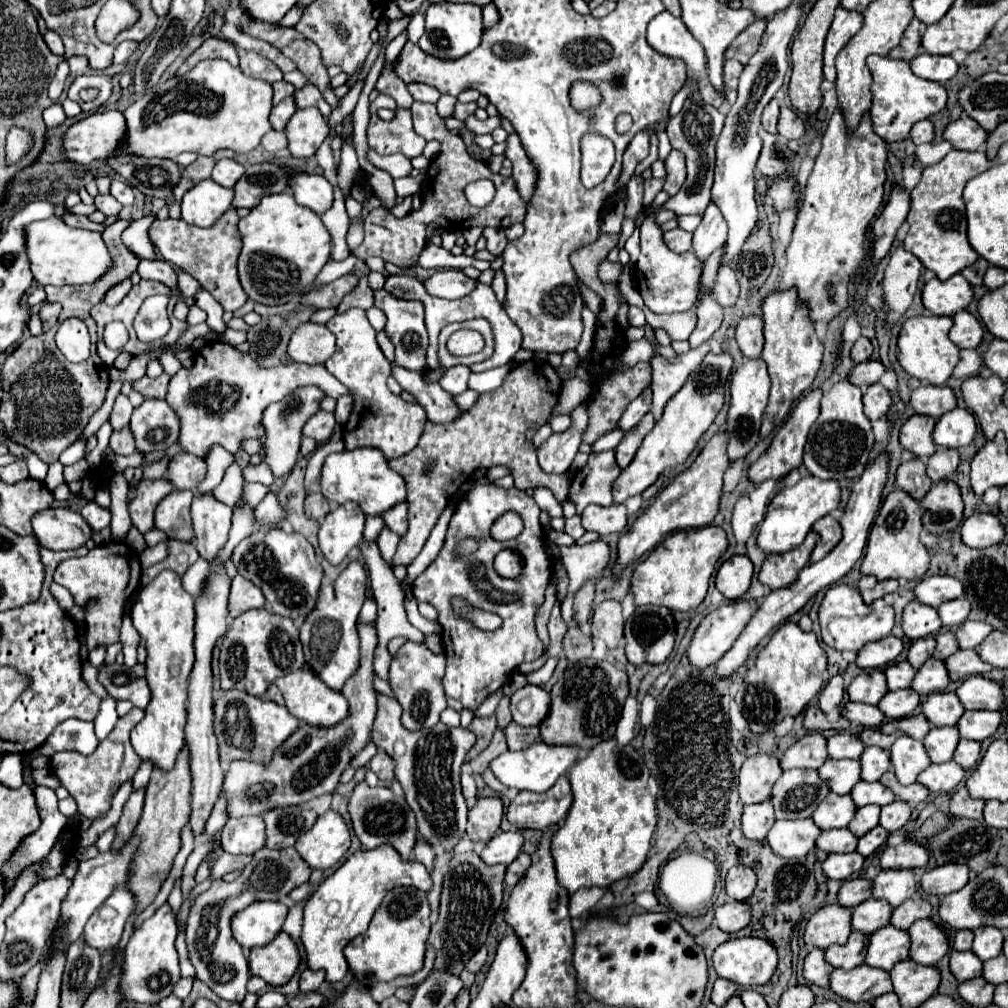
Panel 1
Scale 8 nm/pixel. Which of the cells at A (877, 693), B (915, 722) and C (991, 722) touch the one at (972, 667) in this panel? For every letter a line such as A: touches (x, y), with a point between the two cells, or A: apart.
A: apart
B: apart
C: apart

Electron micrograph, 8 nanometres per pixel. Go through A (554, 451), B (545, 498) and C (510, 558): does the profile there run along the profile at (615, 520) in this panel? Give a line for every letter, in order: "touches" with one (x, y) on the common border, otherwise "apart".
A: apart
B: apart
C: apart

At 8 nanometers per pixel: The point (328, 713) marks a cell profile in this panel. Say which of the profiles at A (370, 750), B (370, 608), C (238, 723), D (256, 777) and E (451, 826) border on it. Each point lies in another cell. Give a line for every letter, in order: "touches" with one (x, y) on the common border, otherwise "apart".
A: apart
B: apart
C: touches (291, 714)
D: touches (321, 726)
E: apart

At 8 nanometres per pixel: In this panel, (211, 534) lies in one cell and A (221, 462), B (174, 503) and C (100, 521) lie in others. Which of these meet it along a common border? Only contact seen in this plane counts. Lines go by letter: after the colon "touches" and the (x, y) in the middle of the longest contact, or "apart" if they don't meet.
A: touches (203, 493)
B: touches (191, 517)
C: apart

